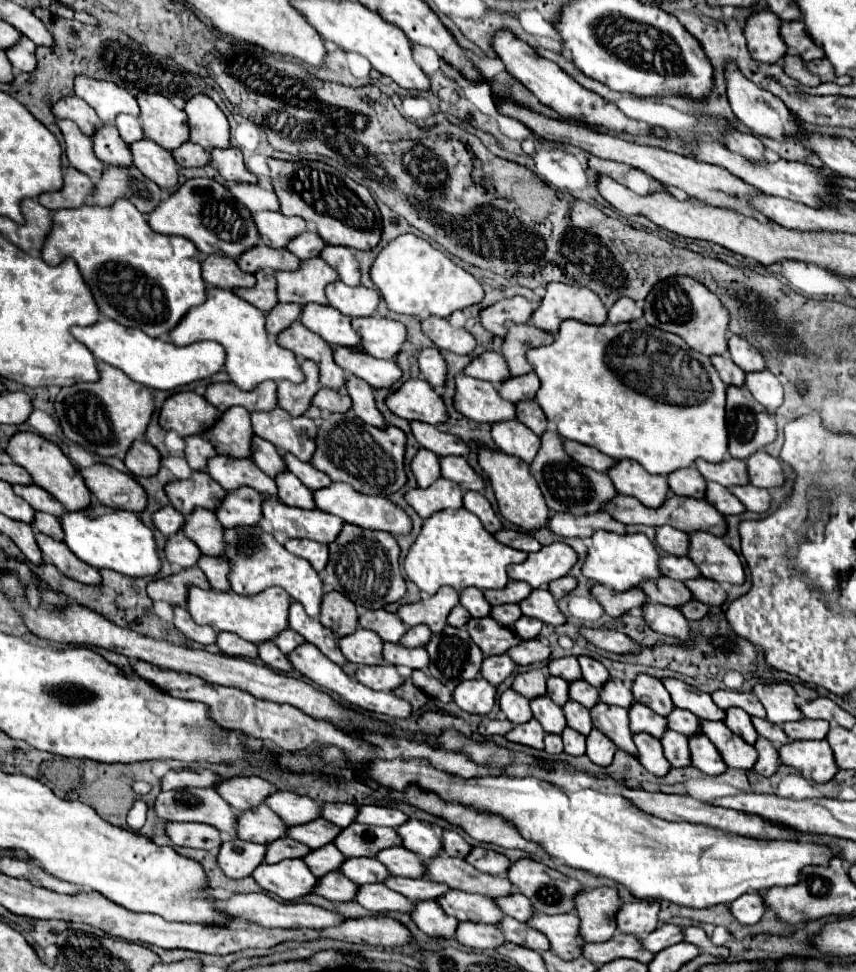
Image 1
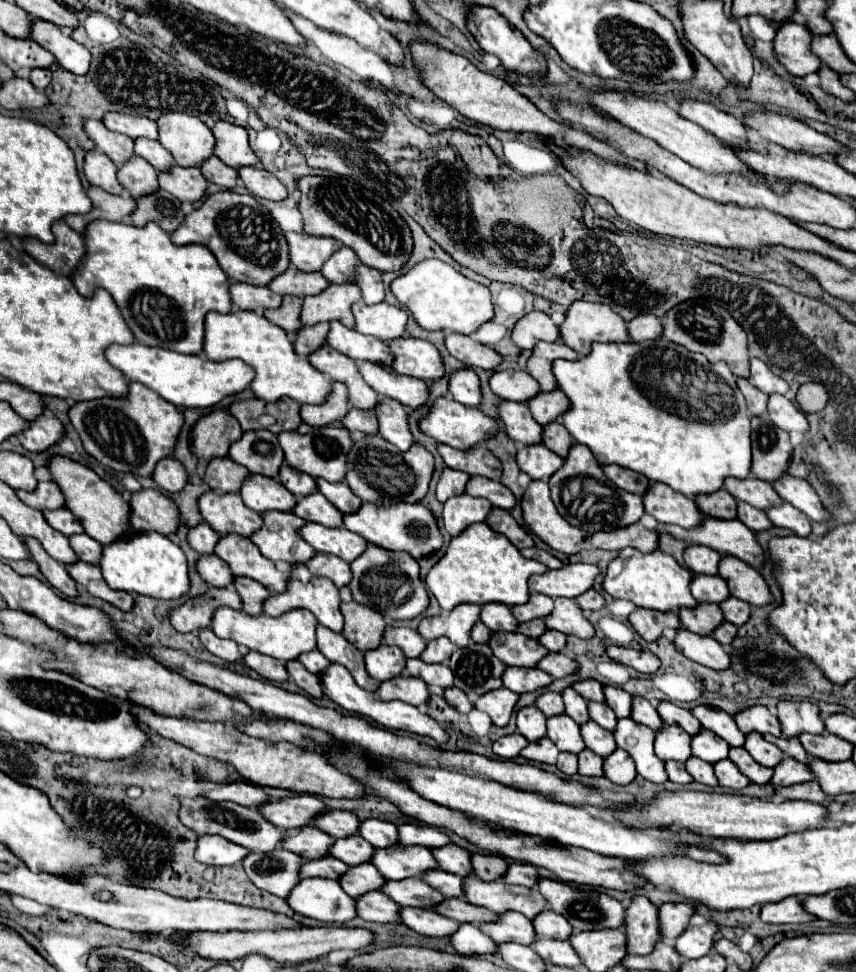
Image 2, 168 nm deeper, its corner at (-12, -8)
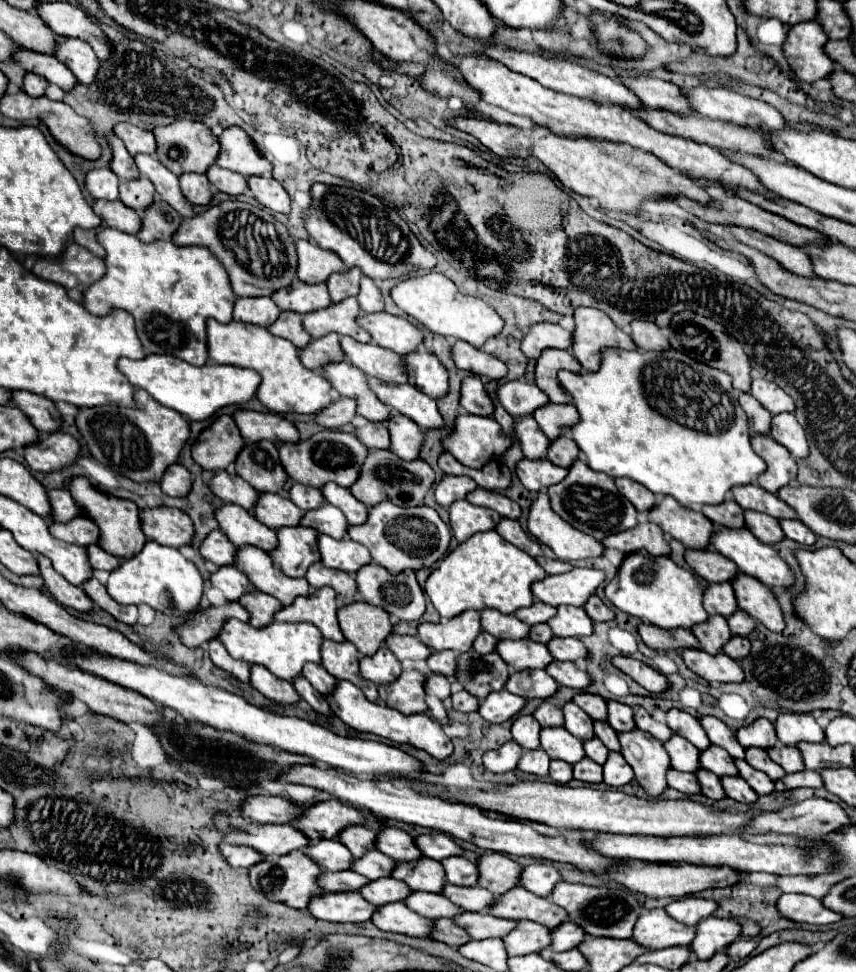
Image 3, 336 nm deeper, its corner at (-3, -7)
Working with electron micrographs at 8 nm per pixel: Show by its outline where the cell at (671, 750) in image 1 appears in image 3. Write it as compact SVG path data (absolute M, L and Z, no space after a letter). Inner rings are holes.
M701 768L701 772L697 772L697 778L699 778L701 790L707 798L711 798L711 800L723 800L725 798L725 790L721 786L719 776L713 776L713 772Z

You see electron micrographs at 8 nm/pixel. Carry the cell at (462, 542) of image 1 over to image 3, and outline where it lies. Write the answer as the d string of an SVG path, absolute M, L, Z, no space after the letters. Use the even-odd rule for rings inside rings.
M495 530L471 536L459 544L447 558L439 562L439 568L425 582L425 592L431 598L441 618L451 620L467 610L493 608L503 614L513 614L519 608L533 604L531 584L543 580L547 574L527 552L521 552L513 544L497 536Z

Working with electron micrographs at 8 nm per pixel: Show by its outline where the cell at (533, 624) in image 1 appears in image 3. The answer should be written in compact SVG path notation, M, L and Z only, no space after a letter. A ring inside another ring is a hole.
M553 638L547 644L547 648L553 654L553 658L561 660L561 662L577 662L577 660L589 660L591 658L589 650L577 638Z

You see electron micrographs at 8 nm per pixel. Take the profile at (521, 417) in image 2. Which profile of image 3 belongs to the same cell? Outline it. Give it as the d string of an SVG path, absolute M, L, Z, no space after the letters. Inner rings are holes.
M531 416L519 418L519 420L515 420L515 430L519 434L523 454L529 460L543 460L545 448L549 448L549 438L545 436L545 432L541 432L539 424Z

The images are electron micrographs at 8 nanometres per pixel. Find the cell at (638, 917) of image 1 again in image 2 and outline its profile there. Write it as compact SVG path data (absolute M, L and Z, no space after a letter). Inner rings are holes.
M664 903L658 907L658 923L662 941L672 941L686 929L694 907L690 903Z

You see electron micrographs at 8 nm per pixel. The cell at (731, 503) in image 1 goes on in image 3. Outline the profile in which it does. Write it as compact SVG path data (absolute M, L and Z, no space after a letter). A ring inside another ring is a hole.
M747 510L745 512L745 526L747 530L751 530L761 542L773 546L777 542L781 542L785 538L783 530L781 530L781 524L777 518L771 518L767 514L761 514L761 512L753 512L753 510Z

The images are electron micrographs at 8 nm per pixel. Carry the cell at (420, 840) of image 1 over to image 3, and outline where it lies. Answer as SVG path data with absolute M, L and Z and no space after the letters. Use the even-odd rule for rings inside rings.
M451 856L441 860L445 872L447 872L447 882L455 886L477 886L477 864L469 862L467 858L461 856Z

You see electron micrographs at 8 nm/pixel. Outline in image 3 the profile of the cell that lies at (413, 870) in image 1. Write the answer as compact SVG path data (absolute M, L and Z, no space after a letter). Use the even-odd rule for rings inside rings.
M447 884L443 890L443 896L447 896L453 904L465 908L467 912L489 912L493 902L497 900L495 894L489 890L475 886L475 888L459 888L453 884Z

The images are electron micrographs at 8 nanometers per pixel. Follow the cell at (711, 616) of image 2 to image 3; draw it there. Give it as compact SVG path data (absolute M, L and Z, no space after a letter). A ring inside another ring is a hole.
M711 616L705 624L697 624L691 632L697 636L703 650L709 654L721 654L725 640L729 640L729 636L733 636L727 620L721 616Z

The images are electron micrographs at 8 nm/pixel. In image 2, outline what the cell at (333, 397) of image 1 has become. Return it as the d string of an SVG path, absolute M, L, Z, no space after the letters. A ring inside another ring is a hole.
M350 409L346 417L340 421L348 431L362 431L362 433L378 433L378 421L374 409Z

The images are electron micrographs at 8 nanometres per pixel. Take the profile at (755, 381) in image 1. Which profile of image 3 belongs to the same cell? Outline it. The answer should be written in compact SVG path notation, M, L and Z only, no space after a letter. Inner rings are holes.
M777 414L773 416L771 424L771 438L777 440L781 446L785 446L793 458L807 458L809 446L803 428L797 424L793 414Z

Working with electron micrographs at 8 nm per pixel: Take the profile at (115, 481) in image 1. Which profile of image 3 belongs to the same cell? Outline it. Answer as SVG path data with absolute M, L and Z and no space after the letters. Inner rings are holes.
M145 508L141 510L141 522L143 522L143 532L149 540L171 546L171 548L181 548L181 546L191 546L195 538L195 528L189 516L177 508Z

